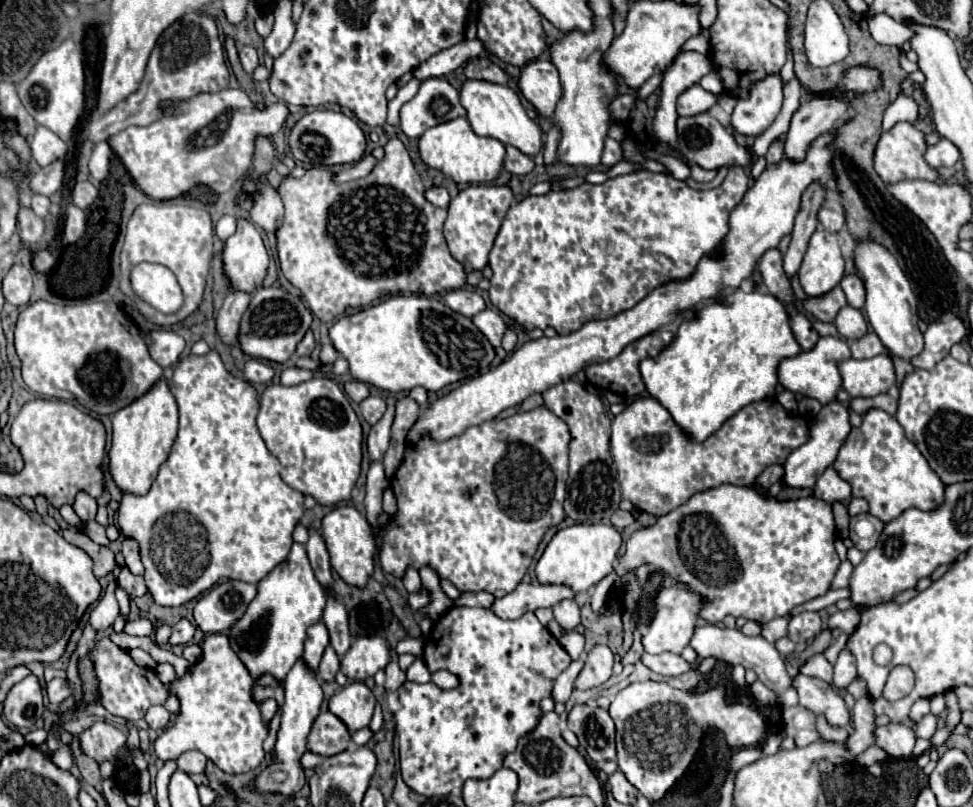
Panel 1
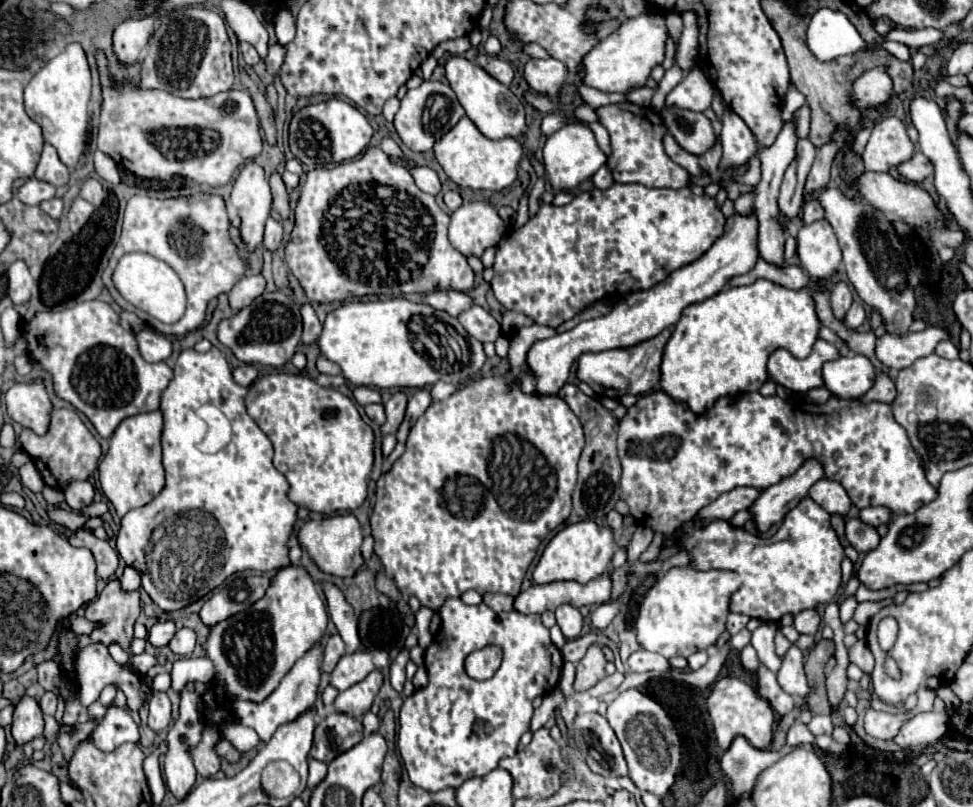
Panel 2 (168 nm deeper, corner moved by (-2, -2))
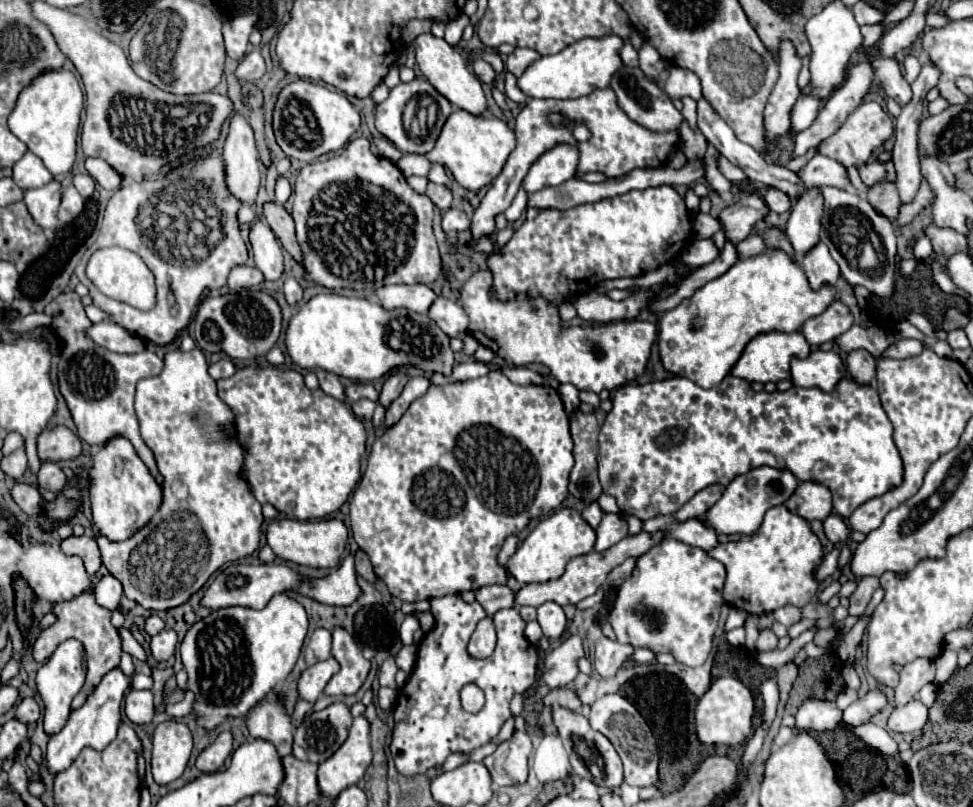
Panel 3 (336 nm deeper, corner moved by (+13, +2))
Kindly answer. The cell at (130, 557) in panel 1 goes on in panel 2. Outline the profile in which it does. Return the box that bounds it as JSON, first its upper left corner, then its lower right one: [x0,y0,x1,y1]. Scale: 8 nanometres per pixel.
[121,566,141,592]

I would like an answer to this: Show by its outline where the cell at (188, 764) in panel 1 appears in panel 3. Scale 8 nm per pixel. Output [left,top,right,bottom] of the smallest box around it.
[196,732,232,772]

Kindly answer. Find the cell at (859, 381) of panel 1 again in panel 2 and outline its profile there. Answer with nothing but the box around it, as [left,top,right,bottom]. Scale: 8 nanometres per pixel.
[823,356,875,398]

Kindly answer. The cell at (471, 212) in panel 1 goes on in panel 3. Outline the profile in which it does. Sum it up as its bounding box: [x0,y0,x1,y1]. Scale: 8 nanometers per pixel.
[442,208,472,234]

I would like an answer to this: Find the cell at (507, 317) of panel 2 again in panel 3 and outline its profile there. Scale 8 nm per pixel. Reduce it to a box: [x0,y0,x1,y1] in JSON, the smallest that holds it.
[462,270,658,390]

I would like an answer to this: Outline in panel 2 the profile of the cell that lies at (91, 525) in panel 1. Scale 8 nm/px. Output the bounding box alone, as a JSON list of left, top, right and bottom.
[47,506,89,532]

